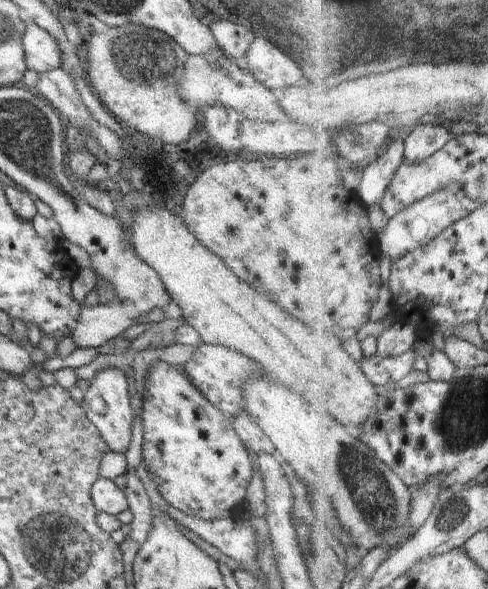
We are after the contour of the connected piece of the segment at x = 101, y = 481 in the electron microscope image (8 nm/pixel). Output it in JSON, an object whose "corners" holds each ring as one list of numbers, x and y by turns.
{"corners":[[98,478,90,490,90,495,98,512,113,516,129,508,125,493,106,478]]}

